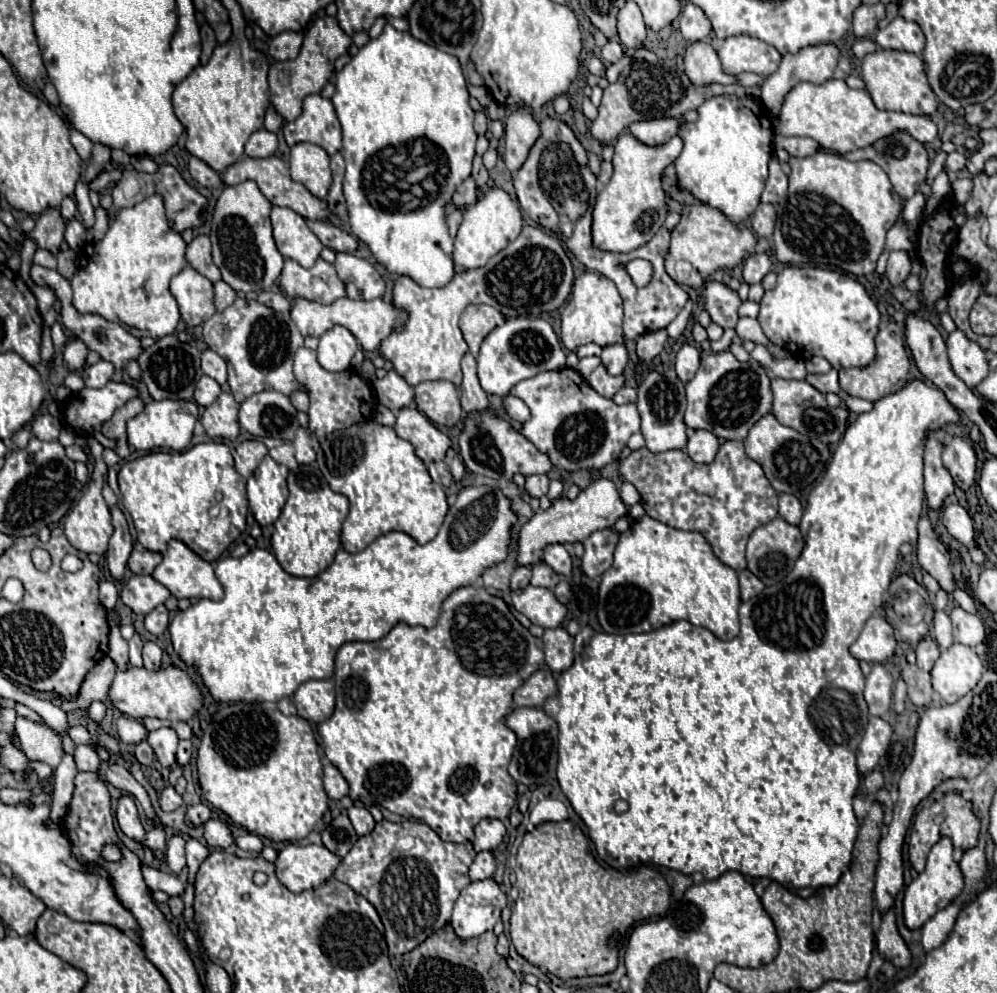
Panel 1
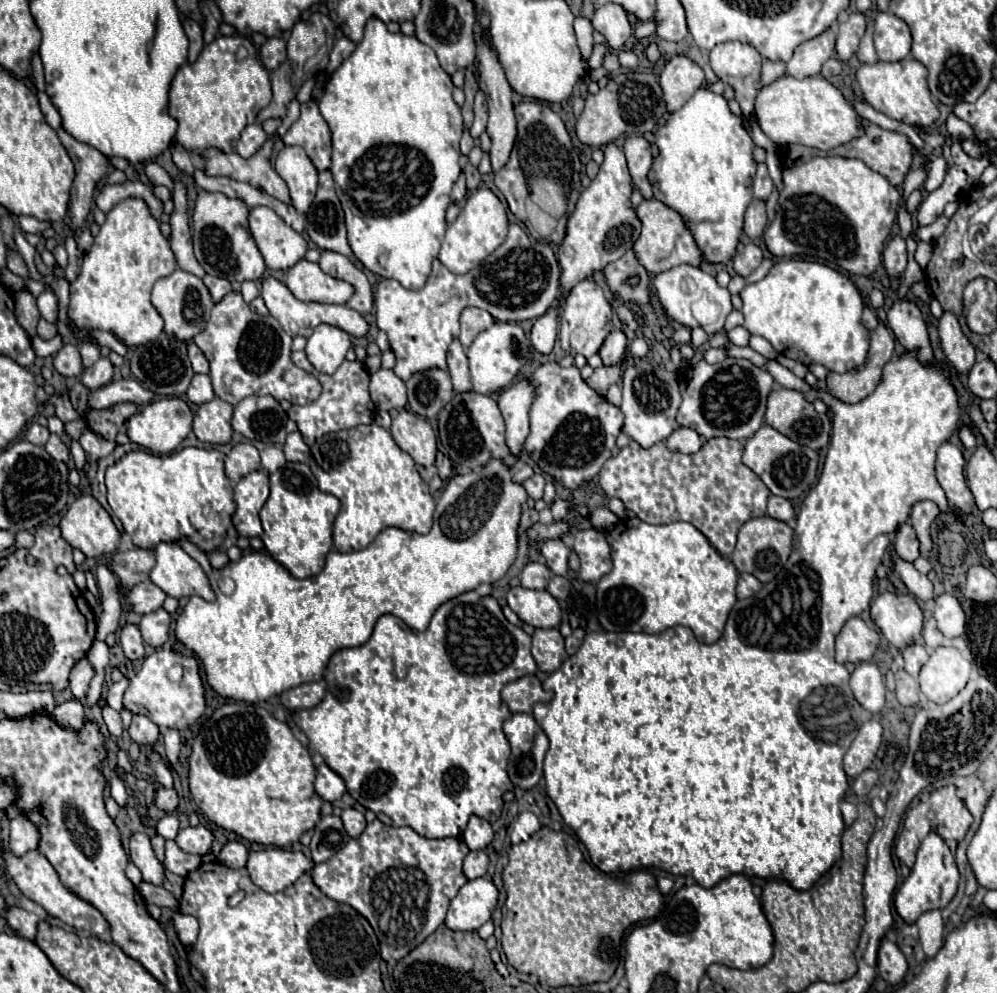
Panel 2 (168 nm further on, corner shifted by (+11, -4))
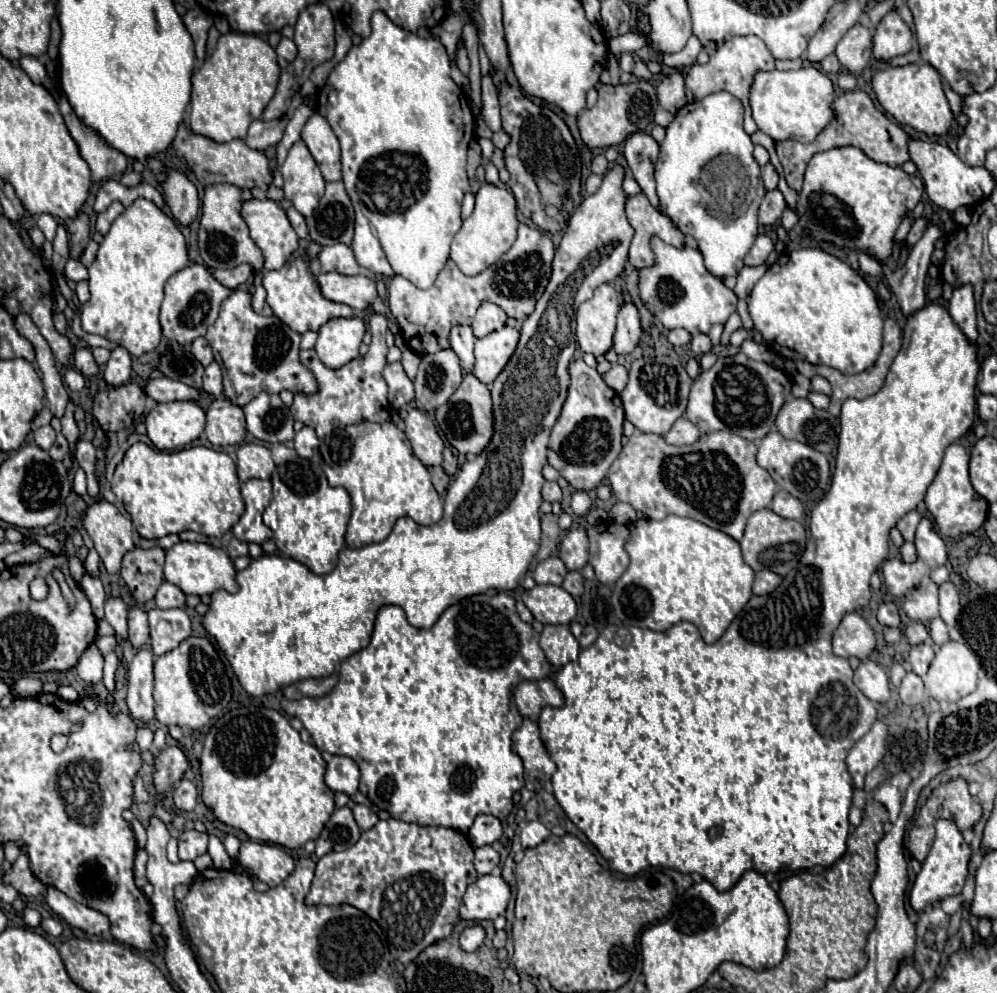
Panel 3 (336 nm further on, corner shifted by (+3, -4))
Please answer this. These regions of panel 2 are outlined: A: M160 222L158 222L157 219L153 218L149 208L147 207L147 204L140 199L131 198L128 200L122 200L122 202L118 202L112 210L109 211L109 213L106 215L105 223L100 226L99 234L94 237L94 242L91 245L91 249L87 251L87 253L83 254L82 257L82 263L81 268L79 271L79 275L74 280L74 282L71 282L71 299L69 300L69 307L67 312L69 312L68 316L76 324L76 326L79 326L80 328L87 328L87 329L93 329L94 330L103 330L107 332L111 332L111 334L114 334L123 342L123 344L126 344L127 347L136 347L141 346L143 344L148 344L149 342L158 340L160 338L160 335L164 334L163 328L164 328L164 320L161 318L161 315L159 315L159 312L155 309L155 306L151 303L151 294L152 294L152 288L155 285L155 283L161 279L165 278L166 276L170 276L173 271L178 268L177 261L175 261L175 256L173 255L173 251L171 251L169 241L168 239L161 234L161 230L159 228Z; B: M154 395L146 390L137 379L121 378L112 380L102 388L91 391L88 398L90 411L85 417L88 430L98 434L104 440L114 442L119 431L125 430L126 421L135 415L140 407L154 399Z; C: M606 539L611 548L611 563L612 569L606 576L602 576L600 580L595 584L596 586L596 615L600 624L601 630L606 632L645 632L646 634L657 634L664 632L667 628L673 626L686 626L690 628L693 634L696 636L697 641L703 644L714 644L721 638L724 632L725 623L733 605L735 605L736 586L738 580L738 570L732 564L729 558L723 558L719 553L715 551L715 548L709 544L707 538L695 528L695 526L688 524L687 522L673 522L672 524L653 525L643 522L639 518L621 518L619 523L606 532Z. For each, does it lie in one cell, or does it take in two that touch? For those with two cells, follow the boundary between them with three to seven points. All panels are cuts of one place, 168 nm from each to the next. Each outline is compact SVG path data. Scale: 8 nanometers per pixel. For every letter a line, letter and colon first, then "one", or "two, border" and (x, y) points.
A: one
B: two, border (139, 407), (127, 401), (106, 408), (90, 410)
C: one

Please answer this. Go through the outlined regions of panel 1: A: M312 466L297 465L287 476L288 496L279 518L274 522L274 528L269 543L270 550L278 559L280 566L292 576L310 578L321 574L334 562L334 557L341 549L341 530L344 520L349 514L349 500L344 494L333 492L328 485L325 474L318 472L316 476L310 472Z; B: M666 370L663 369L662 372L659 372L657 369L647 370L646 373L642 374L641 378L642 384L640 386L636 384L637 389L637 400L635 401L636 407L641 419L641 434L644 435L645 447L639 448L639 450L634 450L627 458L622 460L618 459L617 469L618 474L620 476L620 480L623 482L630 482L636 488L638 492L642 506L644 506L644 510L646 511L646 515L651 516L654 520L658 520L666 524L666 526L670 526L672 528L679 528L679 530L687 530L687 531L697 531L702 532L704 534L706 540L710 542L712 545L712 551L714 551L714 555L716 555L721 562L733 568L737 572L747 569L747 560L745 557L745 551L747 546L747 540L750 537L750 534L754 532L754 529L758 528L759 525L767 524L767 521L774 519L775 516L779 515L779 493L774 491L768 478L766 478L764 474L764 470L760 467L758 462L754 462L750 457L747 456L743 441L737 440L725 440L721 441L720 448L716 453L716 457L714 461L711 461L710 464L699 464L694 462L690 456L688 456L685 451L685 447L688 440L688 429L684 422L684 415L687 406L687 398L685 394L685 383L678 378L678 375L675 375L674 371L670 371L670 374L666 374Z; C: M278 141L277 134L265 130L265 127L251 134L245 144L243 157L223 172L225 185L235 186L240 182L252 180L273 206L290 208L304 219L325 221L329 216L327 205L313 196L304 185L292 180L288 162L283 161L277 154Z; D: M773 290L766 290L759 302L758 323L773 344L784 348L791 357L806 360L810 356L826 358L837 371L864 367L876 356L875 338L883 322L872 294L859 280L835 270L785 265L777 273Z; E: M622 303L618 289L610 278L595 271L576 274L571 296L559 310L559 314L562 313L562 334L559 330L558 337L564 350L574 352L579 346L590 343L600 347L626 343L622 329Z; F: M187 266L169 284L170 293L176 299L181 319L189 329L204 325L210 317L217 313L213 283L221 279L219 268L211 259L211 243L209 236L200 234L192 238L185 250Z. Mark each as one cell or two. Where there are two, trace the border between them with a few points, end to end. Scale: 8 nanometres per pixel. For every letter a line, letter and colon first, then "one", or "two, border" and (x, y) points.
A: one
B: two, border (645, 447), (654, 452), (674, 448), (684, 449)
C: two, border (276, 154), (266, 157), (244, 155)
D: one
E: one
F: two, border (187, 265), (189, 264), (199, 271), (212, 283)

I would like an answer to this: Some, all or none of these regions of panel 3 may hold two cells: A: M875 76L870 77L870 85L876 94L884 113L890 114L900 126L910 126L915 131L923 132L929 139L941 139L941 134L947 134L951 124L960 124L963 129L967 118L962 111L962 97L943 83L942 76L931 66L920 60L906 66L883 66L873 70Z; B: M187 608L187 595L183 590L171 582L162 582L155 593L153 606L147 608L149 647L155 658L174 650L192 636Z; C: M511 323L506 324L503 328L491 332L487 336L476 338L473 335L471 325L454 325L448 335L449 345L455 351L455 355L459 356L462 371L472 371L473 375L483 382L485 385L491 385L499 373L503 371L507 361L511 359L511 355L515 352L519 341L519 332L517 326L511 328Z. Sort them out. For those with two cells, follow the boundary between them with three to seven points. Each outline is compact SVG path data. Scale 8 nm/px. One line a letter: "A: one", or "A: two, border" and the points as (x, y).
A: two, border (945, 86), (943, 92), (955, 118), (955, 123)
B: two, border (153, 606), (162, 608), (176, 607), (185, 610)
C: two, border (476, 338), (473, 344), (474, 362), (472, 370)

